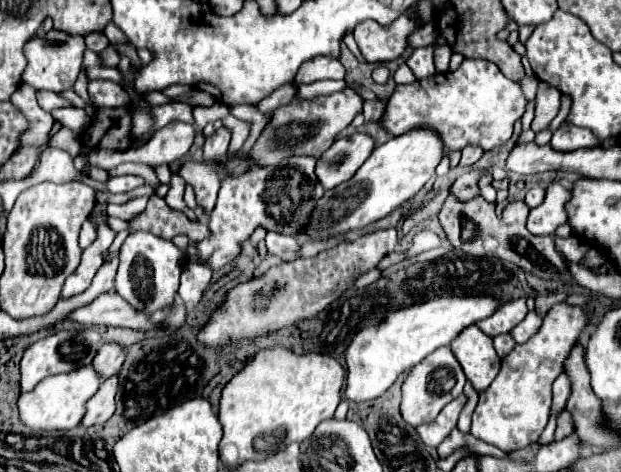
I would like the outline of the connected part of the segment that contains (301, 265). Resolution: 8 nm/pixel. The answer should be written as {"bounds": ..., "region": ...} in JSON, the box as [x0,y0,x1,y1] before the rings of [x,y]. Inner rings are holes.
{"bounds":[200,230,398,346],"region":[[[378,230],[372,234],[358,236],[352,242],[342,242],[332,250],[320,252],[314,258],[300,258],[296,262],[286,262],[270,268],[262,278],[238,284],[226,296],[224,306],[212,316],[210,324],[202,330],[200,340],[210,346],[224,344],[226,340],[256,338],[266,332],[286,328],[298,320],[312,318],[328,304],[332,304],[344,290],[348,290],[354,280],[374,268],[386,254],[394,252],[398,246],[398,230]]]}

